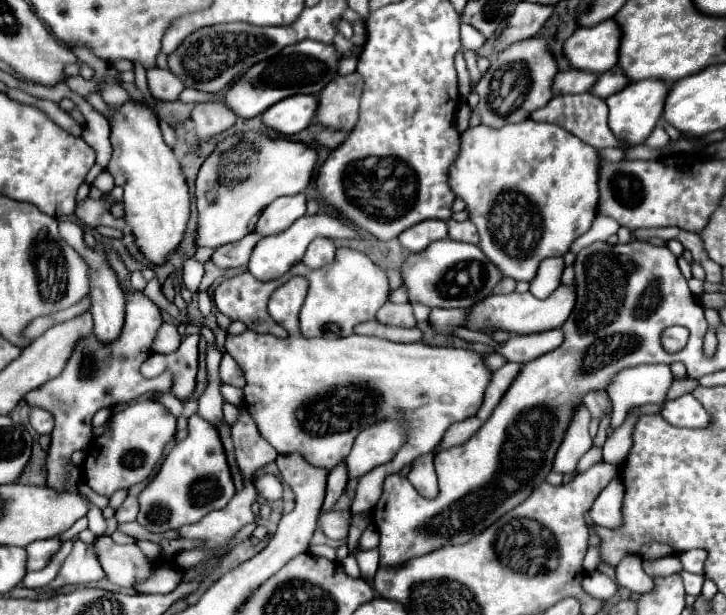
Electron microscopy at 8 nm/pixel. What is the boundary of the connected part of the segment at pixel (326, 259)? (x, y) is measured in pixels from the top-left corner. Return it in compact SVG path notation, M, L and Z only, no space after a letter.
M317 237L307 247L307 253L305 253L303 261L305 261L305 265L309 265L313 269L319 269L319 267L331 263L333 257L335 257L335 243L329 241L327 237Z

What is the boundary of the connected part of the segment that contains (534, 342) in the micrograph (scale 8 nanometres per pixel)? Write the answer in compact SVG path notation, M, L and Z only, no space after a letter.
M553 329L547 333L533 333L533 335L513 335L505 345L499 345L497 351L507 361L529 363L553 349L557 349L563 341L561 329Z

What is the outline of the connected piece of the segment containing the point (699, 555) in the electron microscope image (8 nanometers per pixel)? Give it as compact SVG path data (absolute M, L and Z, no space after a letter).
M691 549L691 551L679 553L677 557L681 559L685 571L693 571L693 573L703 575L703 563L705 563L705 557L707 557L707 553L703 549Z

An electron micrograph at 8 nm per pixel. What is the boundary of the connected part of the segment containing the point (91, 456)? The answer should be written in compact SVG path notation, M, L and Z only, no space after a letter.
M137 401L127 405L123 411L115 413L111 417L111 427L107 433L103 433L101 437L95 437L89 447L87 447L87 459L83 463L83 481L97 491L99 495L111 497L117 489L129 489L135 483L145 481L151 471L155 469L157 461L163 457L165 445L173 439L175 435L175 417L169 413L169 409L165 409L165 405L161 405L159 401Z

